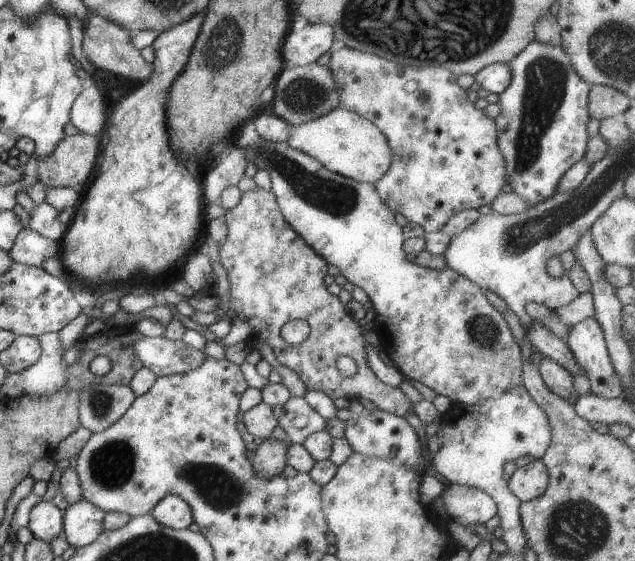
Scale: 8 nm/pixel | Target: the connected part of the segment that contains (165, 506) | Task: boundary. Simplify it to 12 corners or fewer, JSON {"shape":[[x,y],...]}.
{"shape":[[166,494],[149,513],[173,530],[193,522],[189,505]]}

